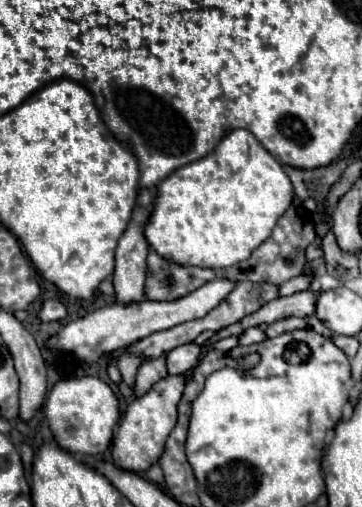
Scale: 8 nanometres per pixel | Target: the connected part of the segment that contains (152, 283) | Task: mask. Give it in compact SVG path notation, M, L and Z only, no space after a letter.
M153 250L149 252L147 264L149 272L145 282L145 296L149 300L177 300L215 278L215 272L209 268L179 266L161 258Z

